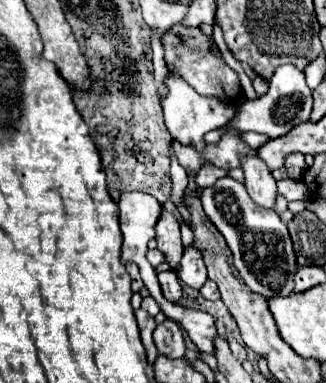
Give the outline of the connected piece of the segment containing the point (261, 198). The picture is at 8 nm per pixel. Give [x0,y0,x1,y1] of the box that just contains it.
[242,155,276,209]

